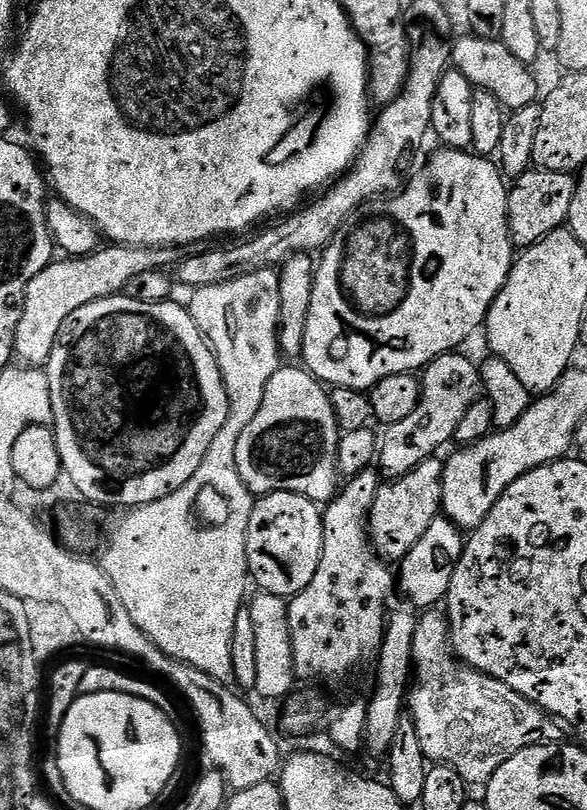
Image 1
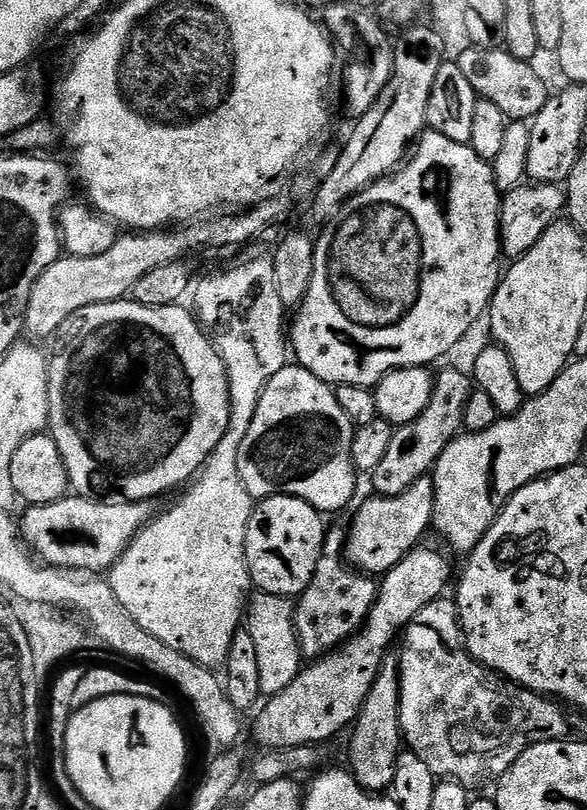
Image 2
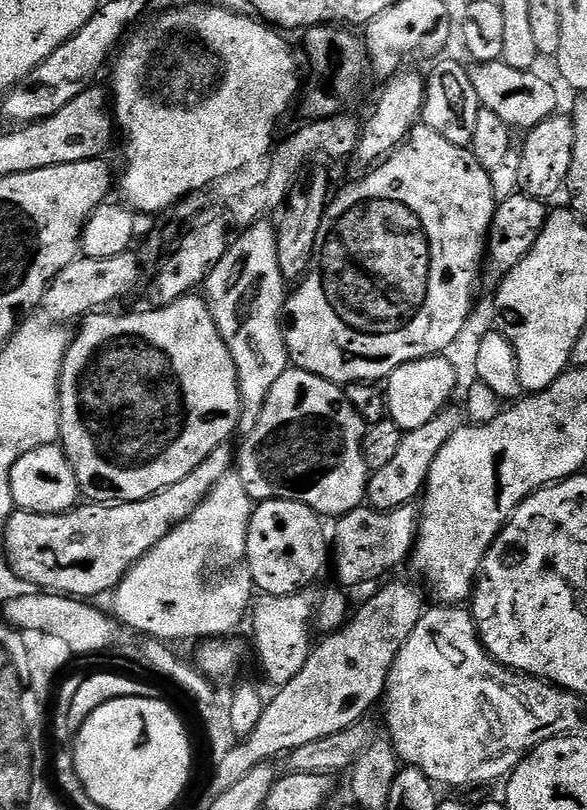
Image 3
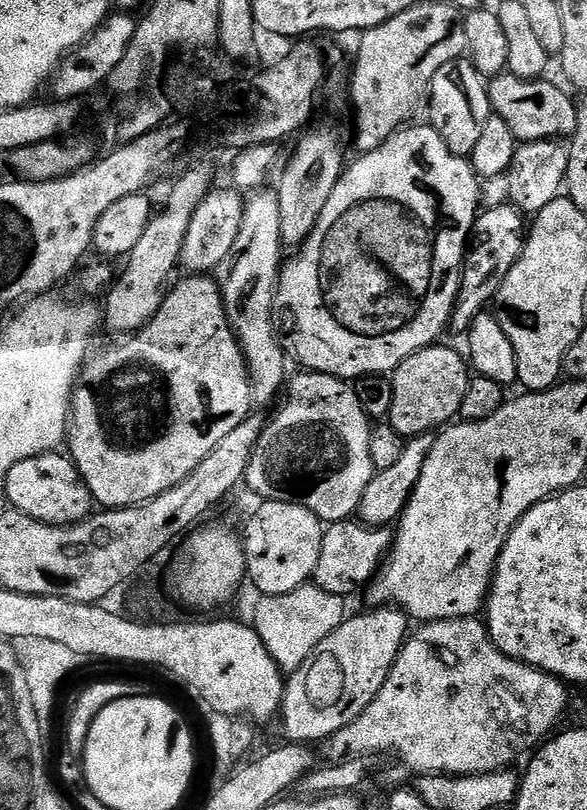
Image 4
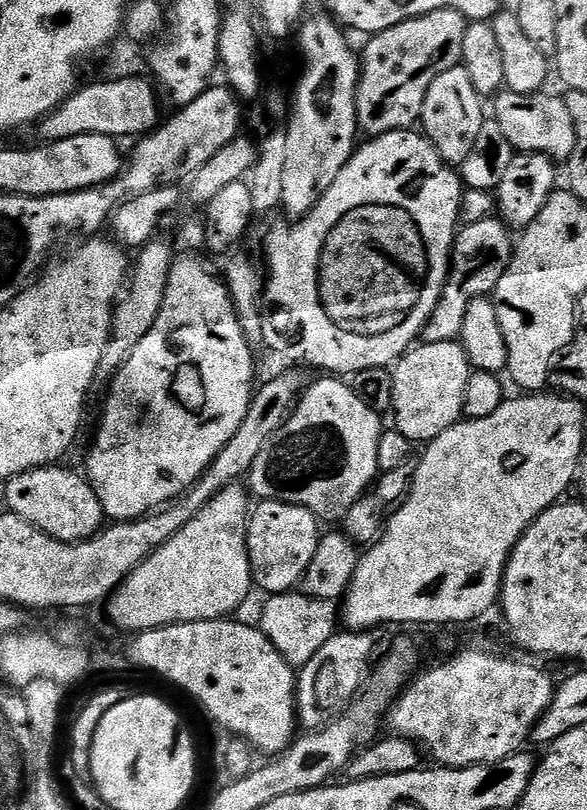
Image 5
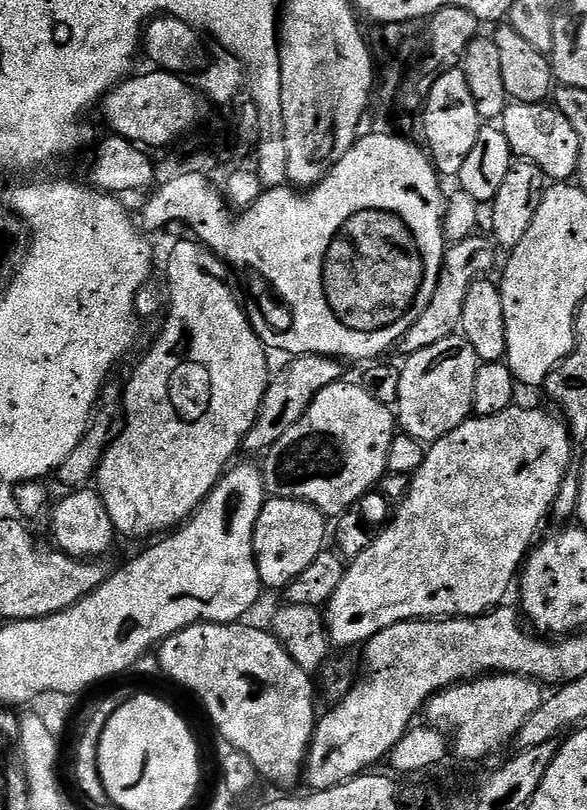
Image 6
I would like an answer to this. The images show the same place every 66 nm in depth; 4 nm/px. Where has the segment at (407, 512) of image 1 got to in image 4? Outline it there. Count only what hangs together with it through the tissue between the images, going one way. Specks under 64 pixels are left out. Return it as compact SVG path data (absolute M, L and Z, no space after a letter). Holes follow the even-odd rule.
M356 518L328 524L324 529L322 554L318 554L318 566L314 566L312 580L319 588L326 590L326 594L351 598L360 587L363 589L371 585L392 548L393 539L394 532L391 527L371 528Z

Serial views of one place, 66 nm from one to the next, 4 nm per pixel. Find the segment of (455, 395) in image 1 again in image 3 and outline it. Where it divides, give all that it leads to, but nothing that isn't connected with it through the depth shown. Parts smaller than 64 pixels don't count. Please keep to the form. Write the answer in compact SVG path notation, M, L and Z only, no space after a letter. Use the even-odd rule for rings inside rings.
M449 406L434 418L430 418L426 426L418 426L418 430L404 433L394 458L389 464L382 466L382 470L369 475L366 500L371 507L377 508L380 512L389 512L398 506L413 503L423 493L424 485L428 482L430 466L434 466L434 458L438 458L438 450L442 450L448 439L462 427L461 413L457 409L456 413L454 408Z

